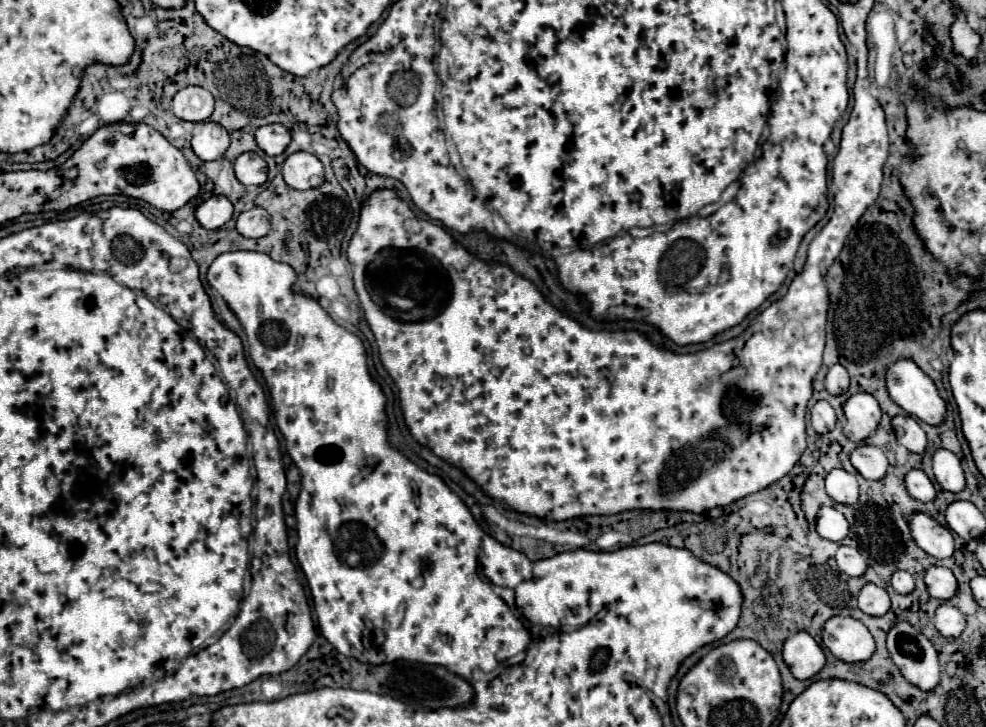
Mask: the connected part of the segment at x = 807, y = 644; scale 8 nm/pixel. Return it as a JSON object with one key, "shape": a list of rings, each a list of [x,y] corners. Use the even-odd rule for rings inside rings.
{"shape":[[[797,632],[783,646],[783,660],[797,680],[809,680],[825,666],[825,654],[813,636]]]}

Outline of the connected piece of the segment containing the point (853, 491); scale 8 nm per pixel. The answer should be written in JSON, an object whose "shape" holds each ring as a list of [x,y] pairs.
{"shape":[[[841,468],[831,470],[825,478],[827,494],[839,504],[855,504],[859,500],[859,484],[857,478]]]}

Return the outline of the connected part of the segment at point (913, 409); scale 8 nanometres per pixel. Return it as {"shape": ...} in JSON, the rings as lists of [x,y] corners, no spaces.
{"shape":[[[897,360],[889,370],[887,370],[887,388],[891,398],[911,416],[931,424],[939,426],[945,420],[945,400],[939,396],[939,390],[935,388],[933,380],[913,362],[913,360]]]}

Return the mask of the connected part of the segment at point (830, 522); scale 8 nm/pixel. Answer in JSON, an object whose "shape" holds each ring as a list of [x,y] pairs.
{"shape":[[[823,506],[817,514],[817,534],[831,542],[841,542],[849,534],[849,522],[833,506]]]}

